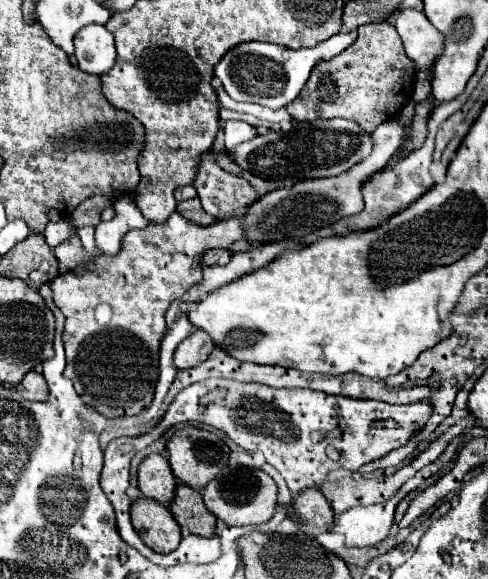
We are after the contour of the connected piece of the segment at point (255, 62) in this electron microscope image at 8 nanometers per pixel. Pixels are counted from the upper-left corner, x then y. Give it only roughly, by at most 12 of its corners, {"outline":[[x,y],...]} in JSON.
{"outline":[[357,31],[311,49],[249,41],[229,49],[217,77],[237,101],[287,107],[317,61]]}

